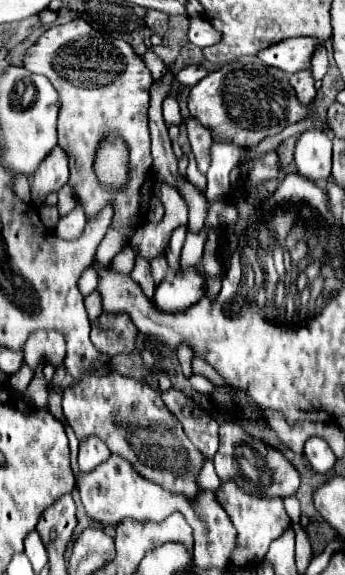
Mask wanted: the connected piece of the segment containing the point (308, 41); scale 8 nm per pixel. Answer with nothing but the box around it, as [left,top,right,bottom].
[258,37,322,73]

